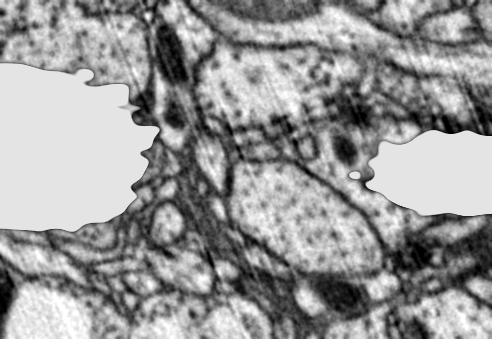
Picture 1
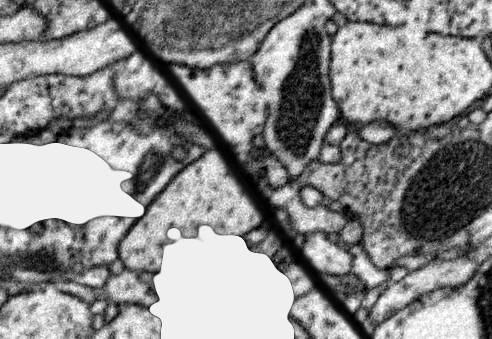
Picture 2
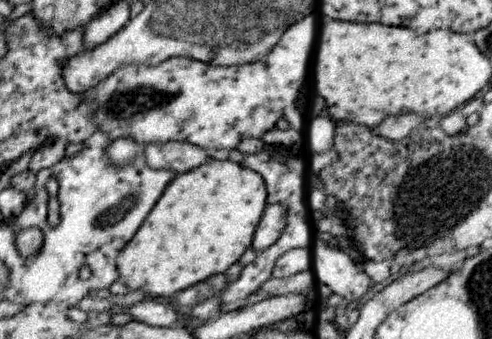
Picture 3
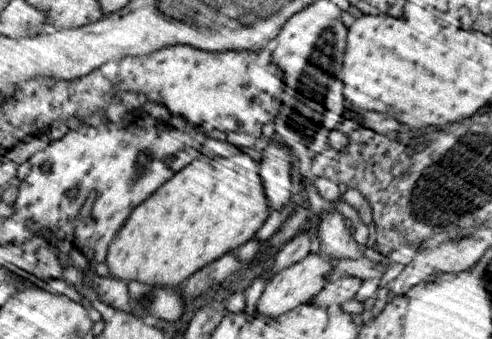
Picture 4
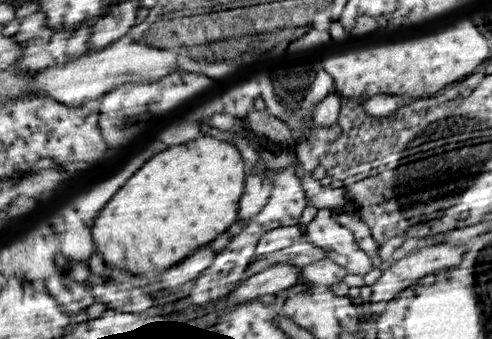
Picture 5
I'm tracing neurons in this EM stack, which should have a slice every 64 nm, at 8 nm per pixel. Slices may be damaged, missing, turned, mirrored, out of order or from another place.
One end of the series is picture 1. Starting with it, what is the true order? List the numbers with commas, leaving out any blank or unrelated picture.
1, 4, 2, 5, 3

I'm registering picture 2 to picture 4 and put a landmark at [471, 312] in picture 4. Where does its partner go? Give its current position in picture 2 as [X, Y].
[460, 331]

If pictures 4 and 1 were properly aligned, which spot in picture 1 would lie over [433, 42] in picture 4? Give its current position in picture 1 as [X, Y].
[63, 41]

